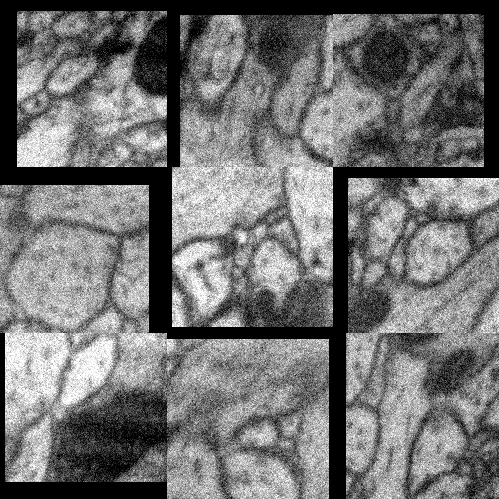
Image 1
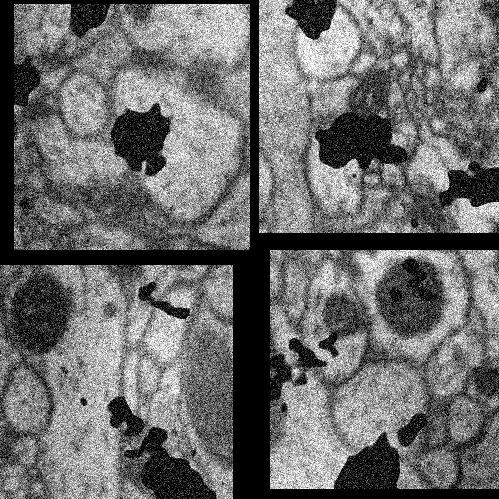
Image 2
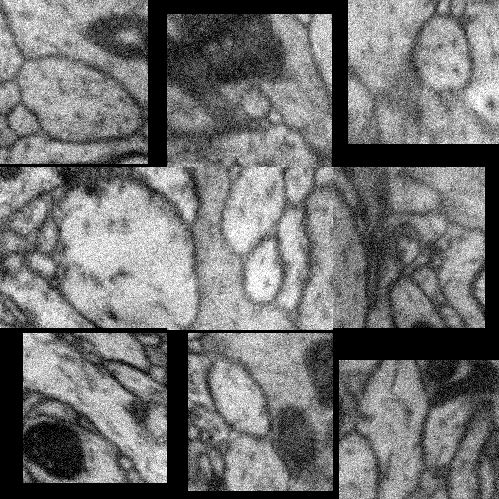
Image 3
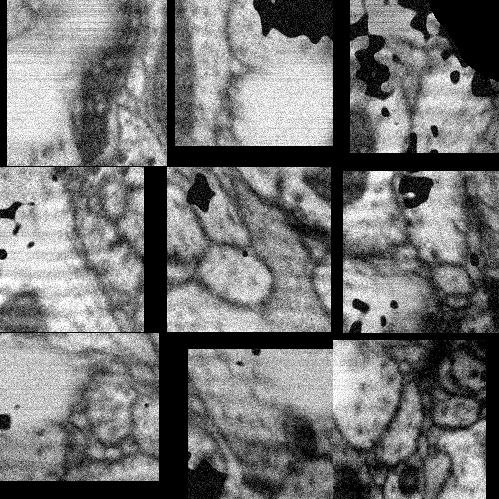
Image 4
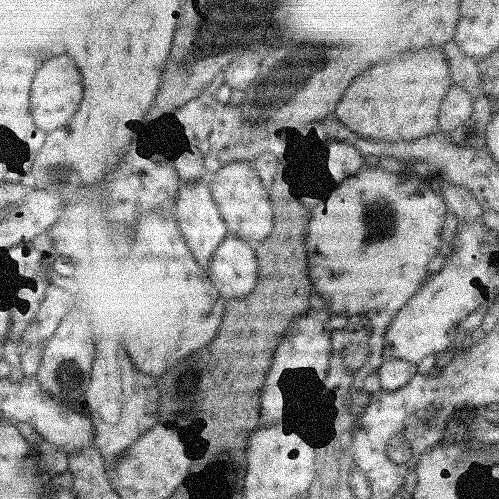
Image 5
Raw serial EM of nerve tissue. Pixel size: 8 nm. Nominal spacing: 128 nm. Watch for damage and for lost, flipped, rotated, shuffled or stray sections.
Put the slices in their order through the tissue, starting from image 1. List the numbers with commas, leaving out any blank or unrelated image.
1, 3, 5, 4, 2

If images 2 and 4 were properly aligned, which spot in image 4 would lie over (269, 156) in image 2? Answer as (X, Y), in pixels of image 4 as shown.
(284, 306)

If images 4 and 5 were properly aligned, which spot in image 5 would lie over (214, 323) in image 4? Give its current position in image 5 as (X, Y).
(181, 300)

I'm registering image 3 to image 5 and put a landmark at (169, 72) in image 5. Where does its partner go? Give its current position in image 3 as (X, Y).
(322, 93)

